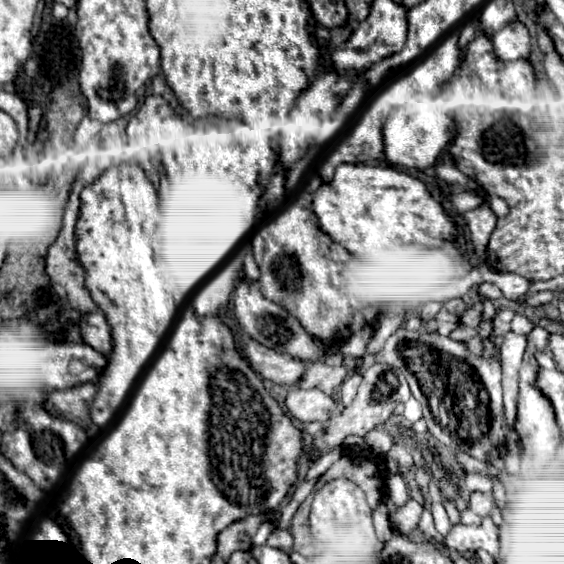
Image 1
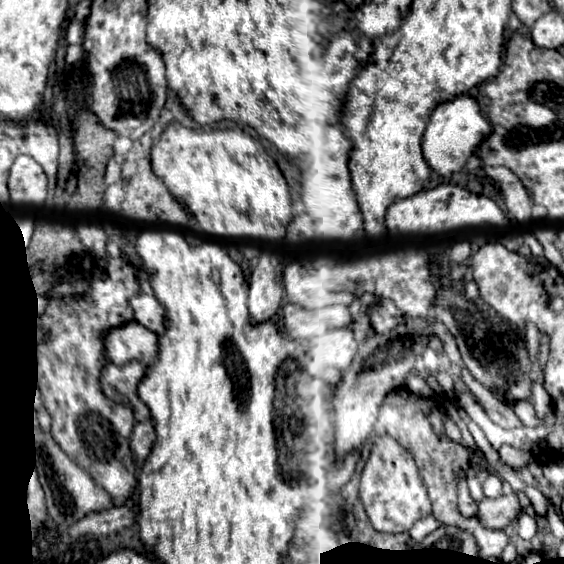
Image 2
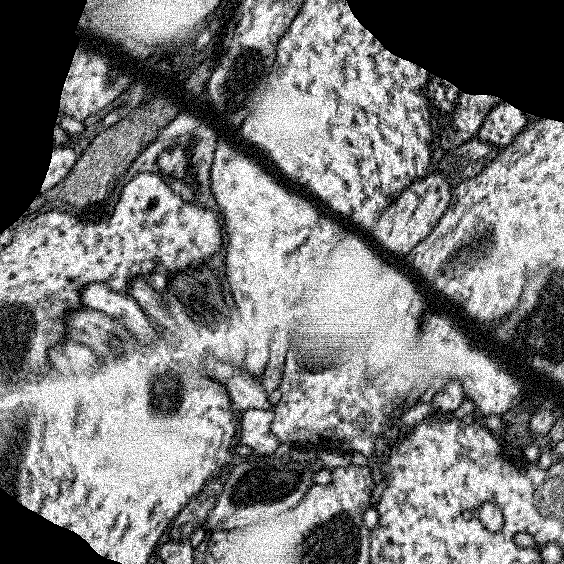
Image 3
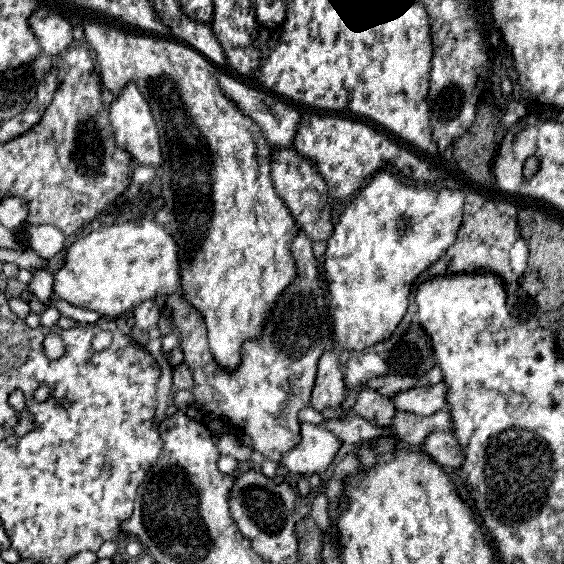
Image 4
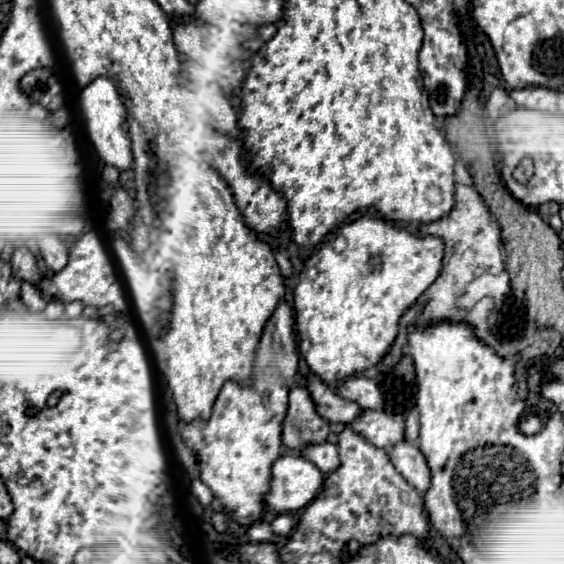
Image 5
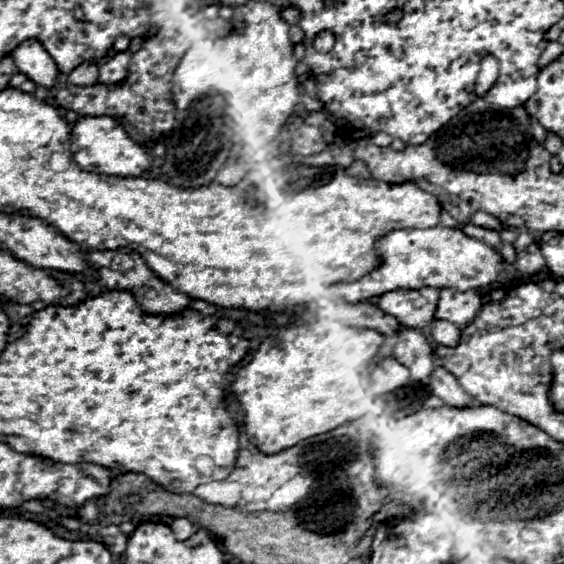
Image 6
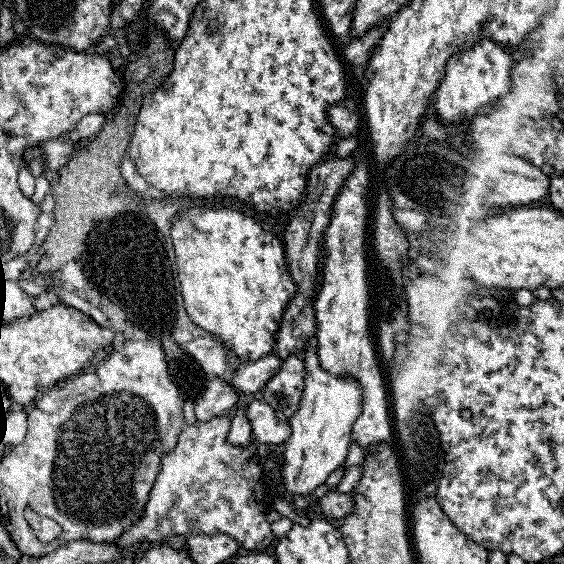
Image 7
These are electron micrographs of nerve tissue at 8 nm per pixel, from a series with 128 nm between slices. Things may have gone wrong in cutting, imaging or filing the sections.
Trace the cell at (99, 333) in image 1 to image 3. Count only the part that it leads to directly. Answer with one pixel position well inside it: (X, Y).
(167, 312)

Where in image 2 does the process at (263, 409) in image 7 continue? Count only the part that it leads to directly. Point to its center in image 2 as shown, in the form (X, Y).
(338, 347)

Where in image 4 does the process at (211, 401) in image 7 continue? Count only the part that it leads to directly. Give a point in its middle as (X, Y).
(440, 446)

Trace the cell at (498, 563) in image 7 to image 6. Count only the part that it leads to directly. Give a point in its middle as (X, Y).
(552, 52)

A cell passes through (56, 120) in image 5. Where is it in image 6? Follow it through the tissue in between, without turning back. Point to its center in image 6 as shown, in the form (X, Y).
(115, 70)

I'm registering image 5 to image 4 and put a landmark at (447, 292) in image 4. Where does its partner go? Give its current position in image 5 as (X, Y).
(430, 315)

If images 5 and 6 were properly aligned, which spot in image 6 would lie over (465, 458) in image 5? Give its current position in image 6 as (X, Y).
(456, 456)

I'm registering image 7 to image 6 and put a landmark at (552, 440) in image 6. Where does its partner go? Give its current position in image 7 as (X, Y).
(127, 506)

